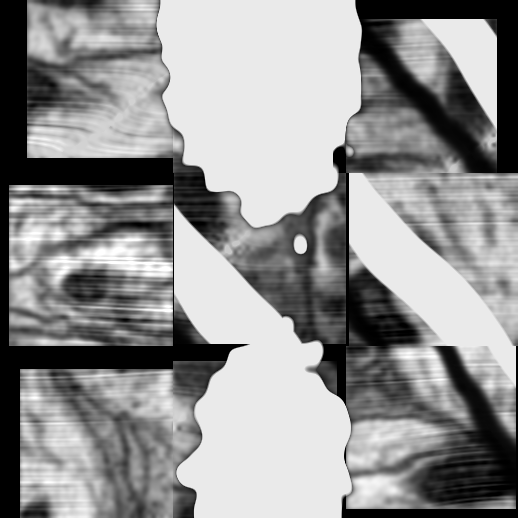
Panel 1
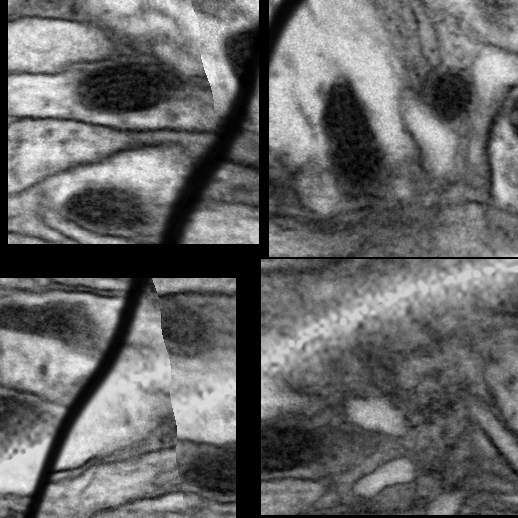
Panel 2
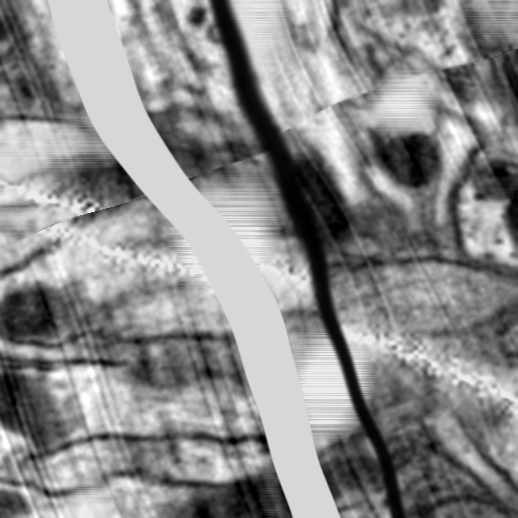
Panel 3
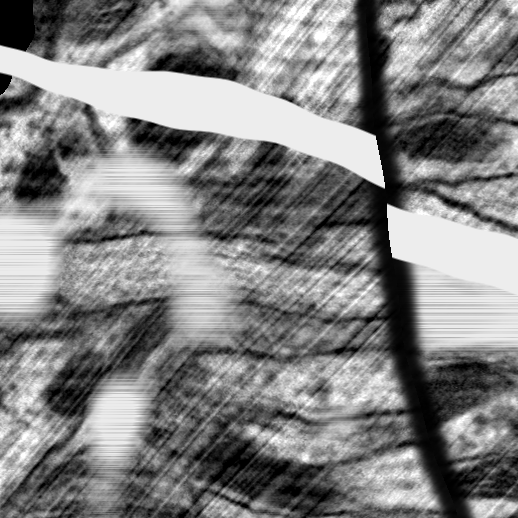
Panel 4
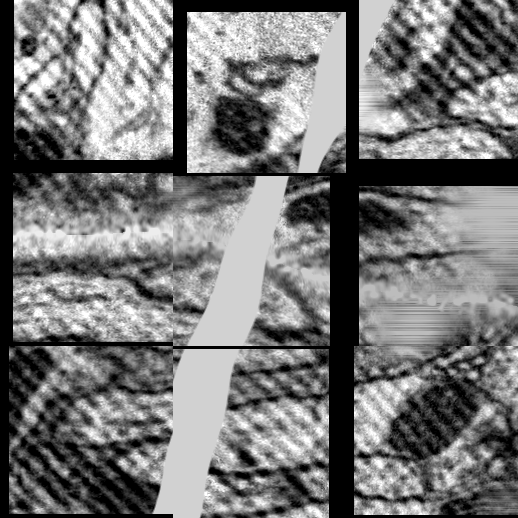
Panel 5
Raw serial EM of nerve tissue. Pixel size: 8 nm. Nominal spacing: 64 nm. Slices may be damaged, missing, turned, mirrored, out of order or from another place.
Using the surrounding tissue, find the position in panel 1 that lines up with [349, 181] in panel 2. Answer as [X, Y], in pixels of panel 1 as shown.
[464, 105]

